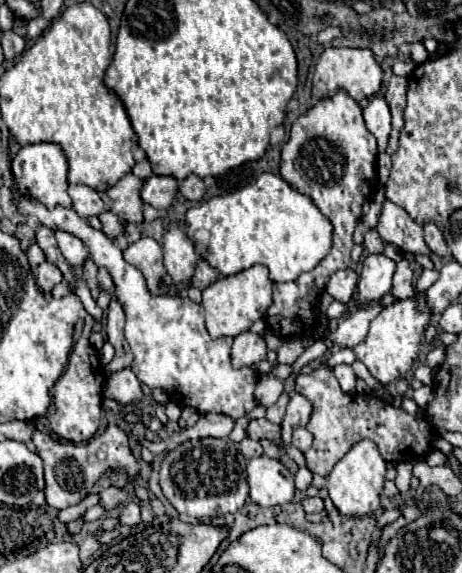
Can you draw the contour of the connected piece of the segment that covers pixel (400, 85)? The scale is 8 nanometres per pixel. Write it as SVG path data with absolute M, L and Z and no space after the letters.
M393 75L388 83L384 98L392 112L392 134L386 152L392 156L398 150L398 134L404 126L404 108L406 106L406 94L408 80L406 77Z

